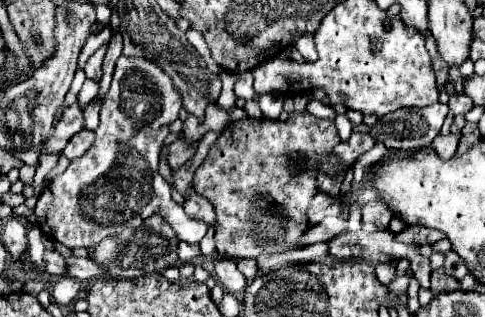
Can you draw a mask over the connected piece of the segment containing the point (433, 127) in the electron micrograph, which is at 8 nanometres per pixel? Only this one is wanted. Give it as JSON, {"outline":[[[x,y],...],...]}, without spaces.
{"outline":[[[447,104],[395,110],[393,114],[381,116],[377,124],[369,128],[369,134],[385,142],[389,150],[419,150],[439,136],[447,112]]]}

